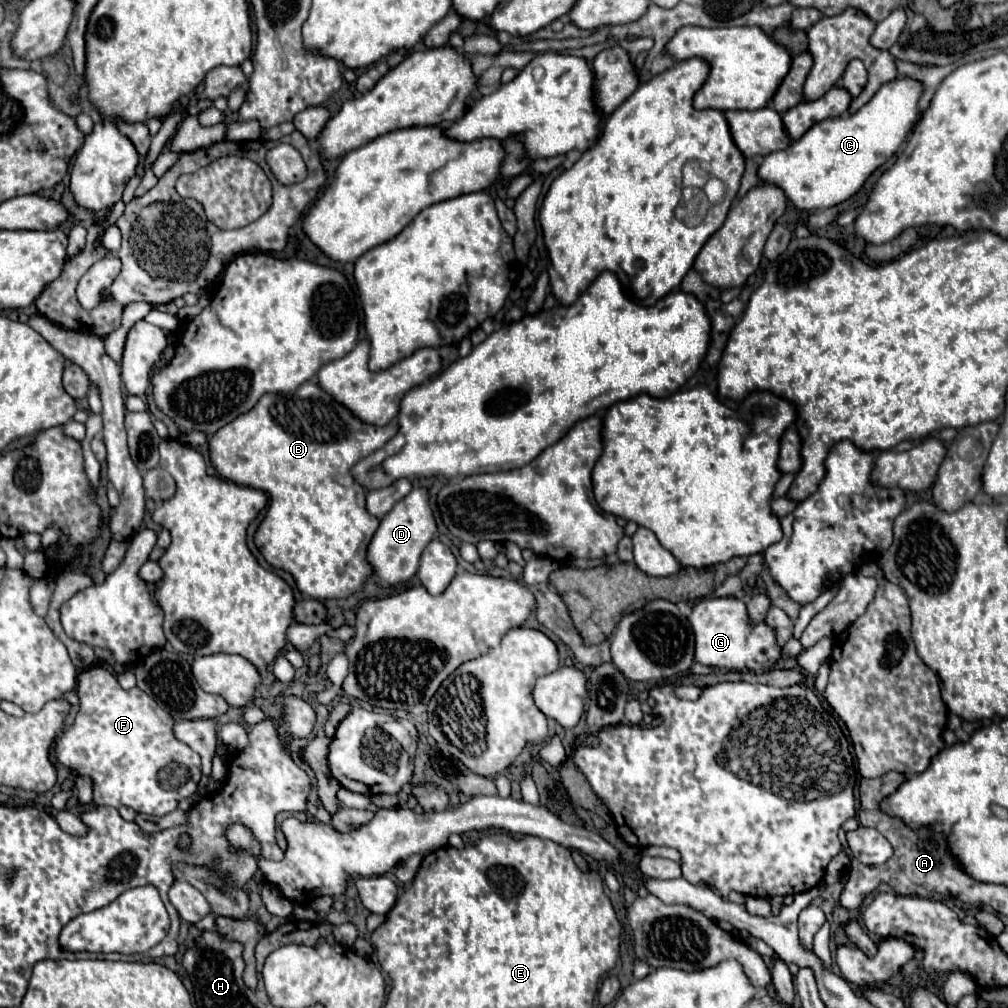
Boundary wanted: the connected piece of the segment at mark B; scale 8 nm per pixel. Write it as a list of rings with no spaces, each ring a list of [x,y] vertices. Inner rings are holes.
[[[309,380],[289,394],[265,394],[253,410],[237,416],[233,422],[213,434],[209,456],[223,480],[233,480],[241,486],[263,490],[271,502],[265,518],[255,532],[255,546],[273,566],[289,572],[297,588],[311,598],[347,598],[361,590],[371,566],[365,560],[365,550],[379,526],[379,520],[365,510],[365,490],[351,476],[351,466],[357,458],[385,446],[397,434],[397,424],[371,426],[357,420],[345,406],[337,404],[317,382]]]

